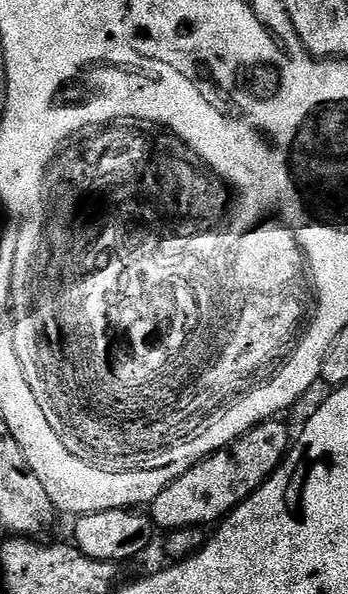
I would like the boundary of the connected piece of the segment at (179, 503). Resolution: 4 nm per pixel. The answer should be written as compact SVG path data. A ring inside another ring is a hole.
M285 420L265 421L240 435L228 447L196 463L180 479L168 483L148 507L148 516L159 530L183 529L193 525L213 526L231 513L244 499L252 496L278 470L290 452L292 433ZM211 524L211 525L210 525Z

